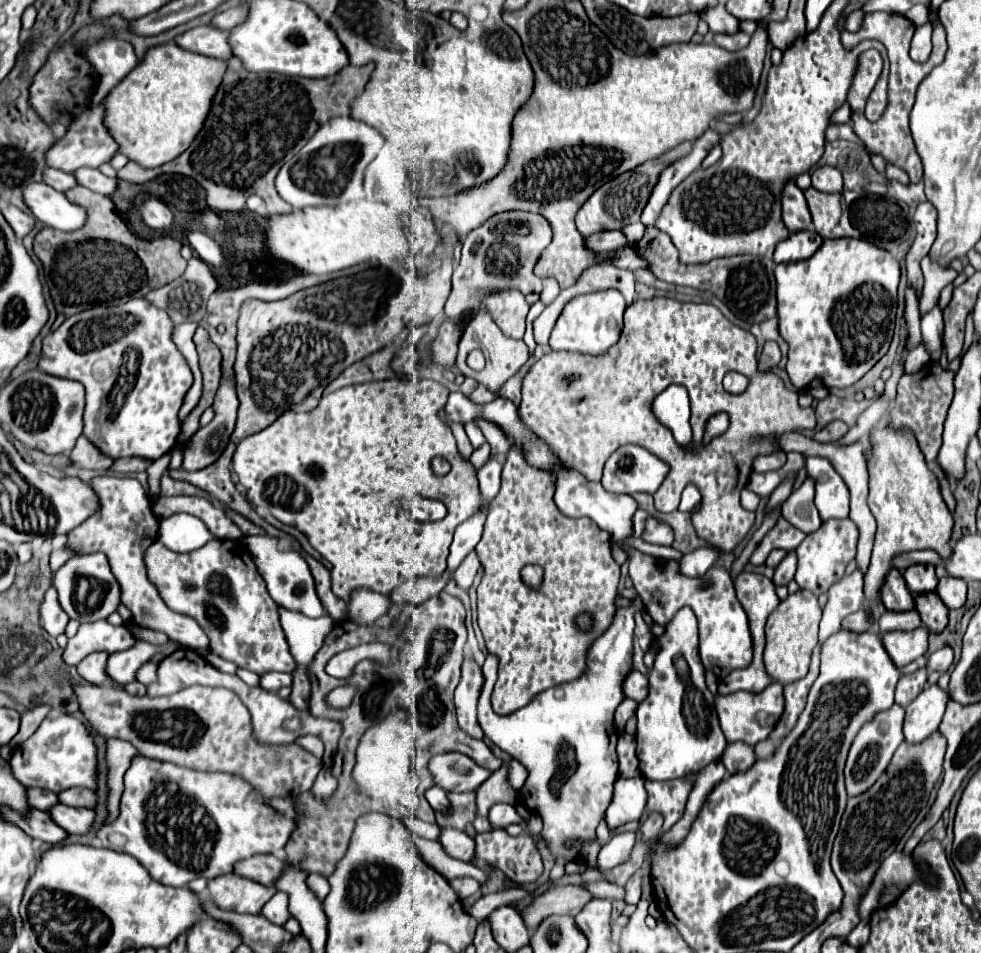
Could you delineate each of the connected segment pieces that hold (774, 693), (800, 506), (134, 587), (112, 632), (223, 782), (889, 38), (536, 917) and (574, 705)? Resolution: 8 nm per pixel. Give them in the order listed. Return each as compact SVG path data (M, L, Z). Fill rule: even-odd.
M771 683L761 693L737 691L729 695L717 695L717 715L721 721L721 729L727 737L727 743L743 741L753 747L755 743L769 737L769 733L781 719L783 711L785 711L785 699L783 699L783 687L779 683Z
M807 477L807 481L803 481L789 495L789 499L781 507L781 515L791 525L801 529L803 533L811 533L811 531L815 531L823 523L819 513L817 513L815 503L813 503L813 479L811 477Z
M95 477L91 481L91 487L97 489L97 495L101 499L101 511L89 517L85 523L81 523L77 529L73 529L69 533L67 545L79 555L85 555L89 551L101 551L107 555L113 575L121 585L121 603L133 613L133 619L139 625L145 625L153 631L161 631L169 639L181 643L183 647L207 649L209 639L205 631L199 627L199 623L191 617L171 611L147 579L143 551L157 537L159 523L153 515L151 499L147 497L141 483L133 477Z
M93 621L83 623L73 639L69 639L63 659L69 665L77 665L85 655L93 651L123 651L135 643L135 637L127 631L125 625L113 627L107 621Z
M135 755L131 761L131 767L125 773L125 791L121 795L121 803L119 803L119 817L111 823L107 823L105 827L101 827L97 831L97 837L103 841L103 847L113 849L113 851L123 851L129 853L131 857L135 857L145 869L149 869L151 877L163 885L171 885L171 887L183 887L189 881L197 879L197 877L219 877L225 873L233 871L233 865L241 859L247 859L249 855L257 855L257 853L279 853L283 851L283 847L289 841L289 835L293 831L293 823L295 823L295 807L293 807L293 799L275 799L275 807L269 805L269 799L265 799L263 795L257 795L257 791L253 791L253 787L249 787L249 783L241 781L237 775L229 775L229 773L197 773L193 769L185 769L179 767L175 763L163 763L145 755Z
M867 13L863 27L859 33L843 33L843 41L855 41L861 43L865 39L877 39L887 47L889 53L889 61L891 61L891 73L889 73L889 105L883 113L883 117L871 125L853 125L857 137L865 143L867 151L871 153L881 153L887 161L891 161L893 165L905 169L909 173L911 183L919 183L923 179L923 163L919 159L919 153L915 151L915 143L909 131L909 113L911 107L915 103L915 91L917 85L931 73L933 67L937 67L947 51L947 41L945 41L945 29L941 25L941 19L936 14L936 19L932 23L933 33L933 53L929 57L927 63L915 63L909 57L909 41L913 37L913 23L903 17L903 15L891 15L891 13ZM859 37L859 39L857 39Z
M565 885L555 887L543 893L541 897L535 897L531 905L523 911L523 919L527 921L527 927L535 931L535 927L541 923L541 919L549 915L577 915L595 895L591 895L583 885Z
M637 597L635 603L631 607L623 607L615 611L613 623L607 627L607 631L597 637L591 647L587 649L587 657L585 657L585 671L581 677L545 689L541 693L537 693L537 699L533 699L529 705L523 707L521 711L521 743L519 739L519 723L513 723L509 719L507 727L505 721L493 713L491 709L491 694L494 684L497 680L498 657L495 655L487 655L485 663L483 663L483 675L485 684L479 697L479 723L485 731L485 737L489 737L499 749L503 749L505 753L509 753L513 759L517 759L525 769L527 769L527 779L525 779L525 789L529 793L529 803L533 805L531 811L535 811L537 815L541 815L543 819L543 831L541 837L547 843L547 847L551 849L551 853L555 857L563 857L567 861L579 861L581 859L581 843L589 843L597 839L597 825L605 815L605 807L609 805L611 793L613 793L613 783L617 779L617 769L619 769L619 761L617 761L617 729L615 729L615 719L613 713L615 709L623 703L625 693L623 693L623 681L627 679L627 675L633 671L633 631L635 631L635 621L633 621L633 613L641 611L643 603Z

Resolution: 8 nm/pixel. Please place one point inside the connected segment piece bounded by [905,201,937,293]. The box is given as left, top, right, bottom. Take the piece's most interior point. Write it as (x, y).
(925, 218)

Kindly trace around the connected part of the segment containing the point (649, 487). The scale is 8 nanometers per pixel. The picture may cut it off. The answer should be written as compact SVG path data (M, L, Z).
M639 445L615 451L603 469L603 487L611 493L655 493L669 467Z

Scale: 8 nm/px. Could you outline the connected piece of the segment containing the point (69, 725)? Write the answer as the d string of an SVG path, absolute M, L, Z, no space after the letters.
M63 715L59 719L45 719L41 727L13 751L13 759L9 761L13 767L13 775L25 787L49 789L53 793L67 791L71 787L87 787L91 791L97 789L97 745L91 729L75 719L73 715Z

